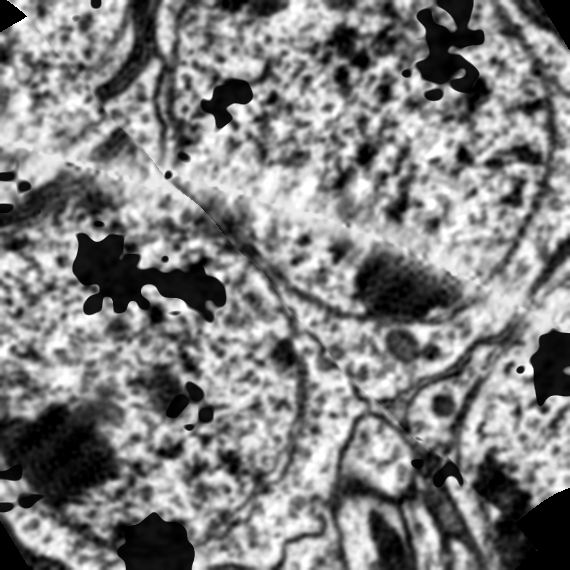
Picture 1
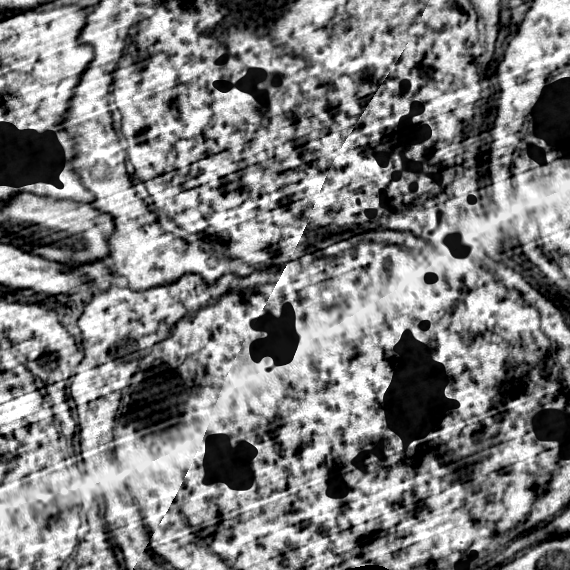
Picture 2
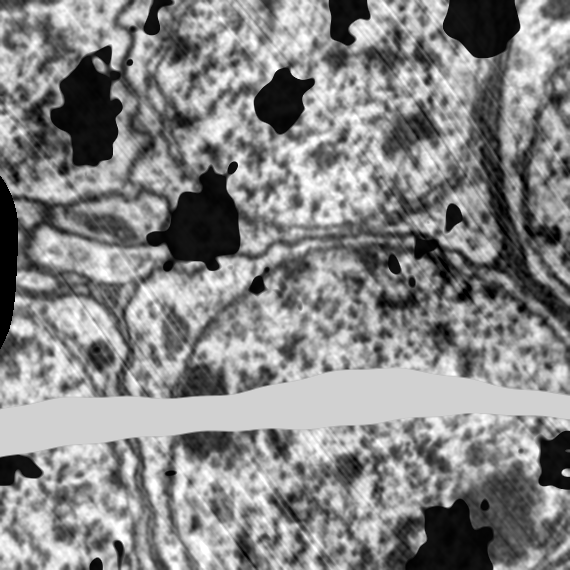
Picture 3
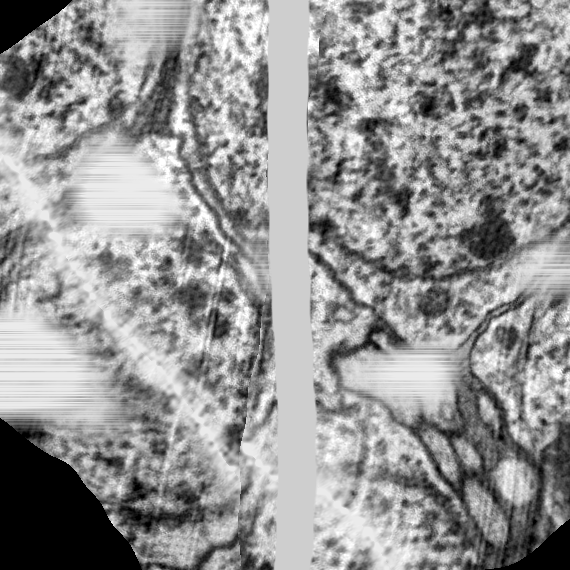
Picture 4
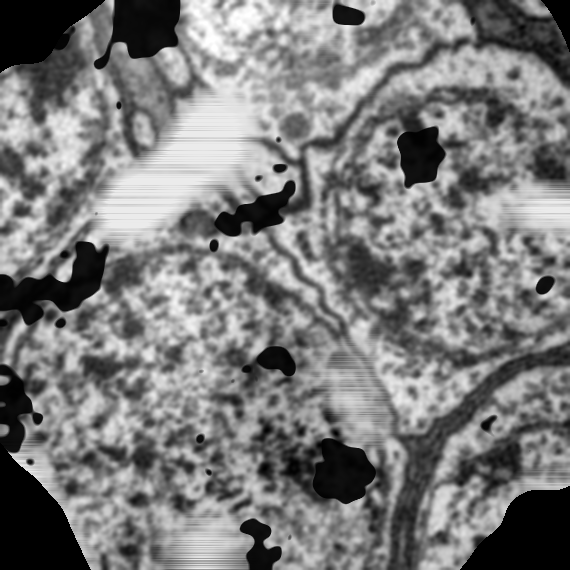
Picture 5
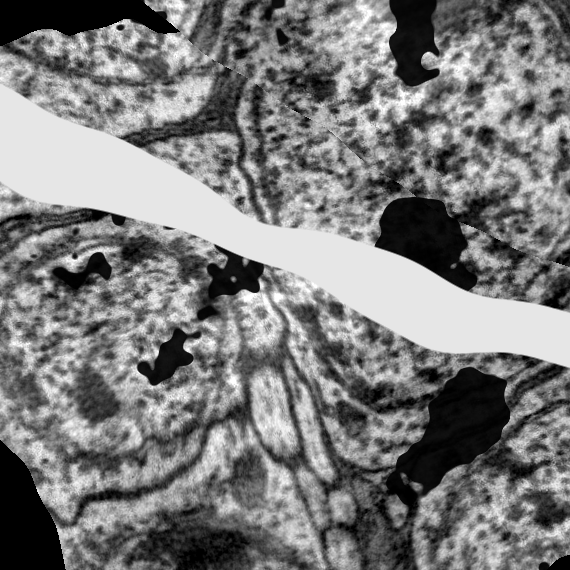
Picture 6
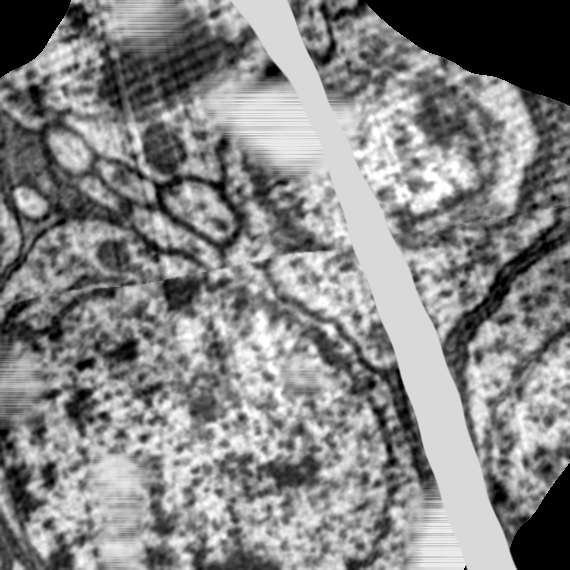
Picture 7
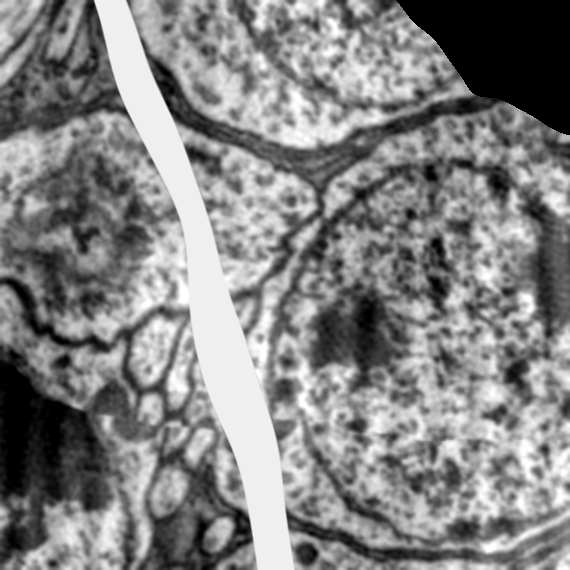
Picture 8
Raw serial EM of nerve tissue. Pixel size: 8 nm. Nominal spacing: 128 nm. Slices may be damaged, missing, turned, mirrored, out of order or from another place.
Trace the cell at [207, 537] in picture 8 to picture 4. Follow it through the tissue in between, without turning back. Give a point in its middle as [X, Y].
[488, 412]

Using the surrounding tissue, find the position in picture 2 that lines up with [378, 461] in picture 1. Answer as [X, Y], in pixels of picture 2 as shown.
[76, 263]

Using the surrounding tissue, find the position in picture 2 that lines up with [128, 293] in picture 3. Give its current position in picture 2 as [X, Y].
[81, 306]

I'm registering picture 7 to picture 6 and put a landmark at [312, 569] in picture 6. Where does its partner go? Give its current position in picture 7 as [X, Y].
[69, 98]

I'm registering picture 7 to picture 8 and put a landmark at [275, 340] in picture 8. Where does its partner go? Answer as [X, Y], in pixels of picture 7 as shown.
[234, 296]

